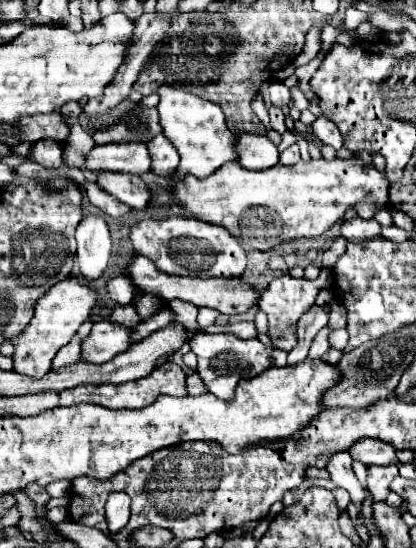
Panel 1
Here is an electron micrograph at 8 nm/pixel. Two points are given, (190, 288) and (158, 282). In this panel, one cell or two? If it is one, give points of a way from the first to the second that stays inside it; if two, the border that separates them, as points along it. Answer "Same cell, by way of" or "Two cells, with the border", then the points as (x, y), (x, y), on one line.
Same cell, by way of (174, 287)

